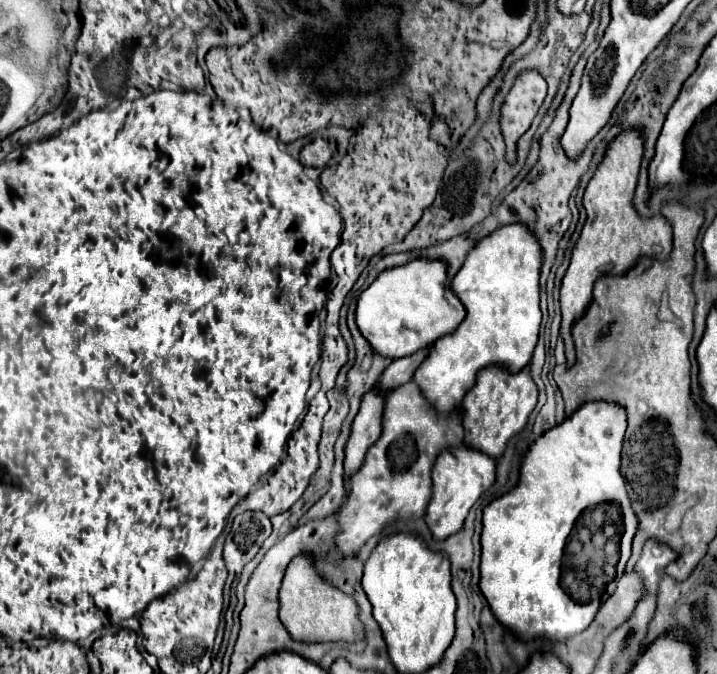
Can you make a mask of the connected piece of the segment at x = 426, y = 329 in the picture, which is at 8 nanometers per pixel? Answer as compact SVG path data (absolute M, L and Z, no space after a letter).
M414 259L382 271L360 295L356 309L356 323L362 335L376 353L392 359L412 355L432 345L442 335L452 333L464 317L466 309L452 291L448 267L444 267L440 259Z

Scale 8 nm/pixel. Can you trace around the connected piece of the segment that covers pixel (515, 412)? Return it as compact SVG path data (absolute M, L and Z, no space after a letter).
M490 365L476 375L474 387L466 393L462 401L462 421L464 421L464 443L498 459L502 457L506 443L520 433L526 423L528 415L538 403L538 387L530 375L530 365L520 369L518 373L510 373L500 365Z

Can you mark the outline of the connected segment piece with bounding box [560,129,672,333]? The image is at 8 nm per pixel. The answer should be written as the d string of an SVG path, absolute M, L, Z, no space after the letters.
M624 129L616 135L604 153L604 159L596 167L584 193L584 207L588 219L574 245L570 267L562 279L560 303L562 303L562 333L570 329L570 313L584 313L586 297L592 297L592 285L600 275L626 273L638 257L662 257L666 259L672 251L672 227L662 217L640 217L634 209L634 191L638 183L638 171L644 157L644 137L640 131Z

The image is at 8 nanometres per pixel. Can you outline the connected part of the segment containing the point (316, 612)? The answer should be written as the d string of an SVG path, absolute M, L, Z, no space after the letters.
M298 555L288 565L286 577L280 587L280 621L288 633L298 641L320 643L320 641L360 641L364 639L364 625L358 617L356 601L344 595L338 587L332 587L320 571L312 555Z

